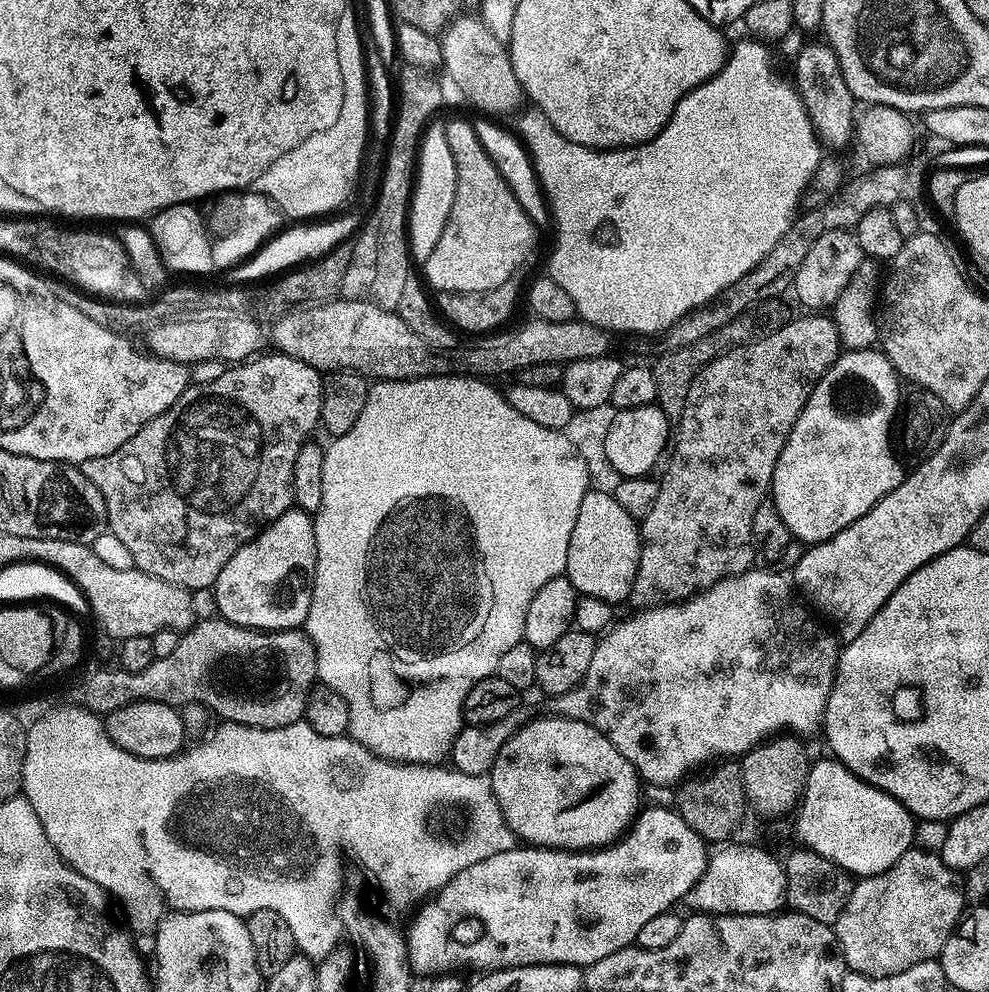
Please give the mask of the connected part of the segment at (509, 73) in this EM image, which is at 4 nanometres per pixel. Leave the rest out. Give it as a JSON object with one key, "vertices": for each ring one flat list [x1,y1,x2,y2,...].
{"vertices":[[457,15,449,23,440,36,440,49,442,50,442,68,448,71,448,76,464,91,464,96,476,108,481,108,481,113,494,114,490,112,508,112,519,100,522,100,522,89,518,78,514,74,512,57,508,55,505,44,494,38,490,30,486,28,479,15,472,16]]}

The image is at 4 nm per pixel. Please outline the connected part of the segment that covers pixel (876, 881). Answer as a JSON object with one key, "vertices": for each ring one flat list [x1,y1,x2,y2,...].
{"vertices":[[913,846,908,849,906,854,902,854,902,858,898,858,898,862,894,862,892,868,886,869,882,874,874,874,873,876,865,876,857,879,852,886,852,893,846,902,846,910,842,910,842,914,835,922,836,937,840,943,840,949,844,955,845,965,851,971,860,972,863,976,889,976,890,974,902,974,902,970,910,970,910,966,918,966,918,962,926,962,927,960,935,960,940,955,942,946,946,946,946,942,950,938,952,931,956,929,962,917,965,915,964,908,964,884,960,881,961,873,957,869,951,868,944,861,943,855,937,854,935,851]]}

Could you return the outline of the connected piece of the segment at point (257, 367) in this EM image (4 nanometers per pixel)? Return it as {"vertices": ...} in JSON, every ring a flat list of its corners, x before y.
{"vertices":[[275,354,276,356,257,355,247,362,237,363,235,366,225,367,222,378,205,384,192,384,158,418,146,422,130,442,118,446,114,454,102,454,102,458,86,458,78,467,94,486,98,486,98,494,106,502,107,531,128,551,131,567,140,572,150,574,154,578,162,578,166,582,176,584,180,588,197,590,196,588,211,589,216,583,218,574,222,574,222,566,234,558,234,554,247,540,252,540,267,524,273,524,283,512,287,512,294,504,294,466,295,459,304,444,313,439,312,431,321,427,320,411,324,397,324,376,320,369,310,366,293,356]]}

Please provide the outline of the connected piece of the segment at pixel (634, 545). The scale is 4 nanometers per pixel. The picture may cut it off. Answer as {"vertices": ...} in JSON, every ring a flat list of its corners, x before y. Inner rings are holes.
{"vertices":[[589,490,578,506,574,530,570,530,570,546,566,550,564,571,577,593,590,598,602,598,613,606,622,605,632,593,640,561,640,526,622,506,618,506,611,491]]}

